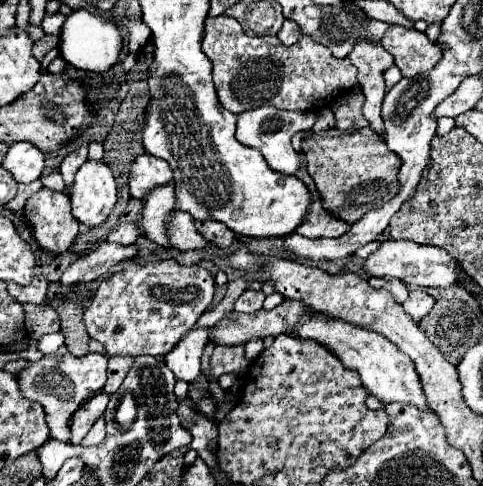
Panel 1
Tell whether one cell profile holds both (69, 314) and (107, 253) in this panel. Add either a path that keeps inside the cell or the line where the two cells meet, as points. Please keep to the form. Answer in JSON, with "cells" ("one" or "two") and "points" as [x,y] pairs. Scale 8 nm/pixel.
{"cells":"two","points":[[59,283],[69,286],[76,285],[77,283],[96,281]]}

